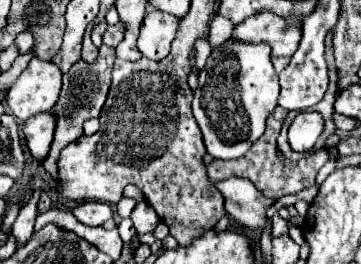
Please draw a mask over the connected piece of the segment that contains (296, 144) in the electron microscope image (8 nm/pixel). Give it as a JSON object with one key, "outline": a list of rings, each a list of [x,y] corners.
{"outline":[[[304,111],[292,121],[292,125],[288,129],[290,147],[300,153],[310,151],[314,147],[314,143],[318,141],[318,137],[322,135],[322,131],[324,131],[322,115],[316,111]]]}

